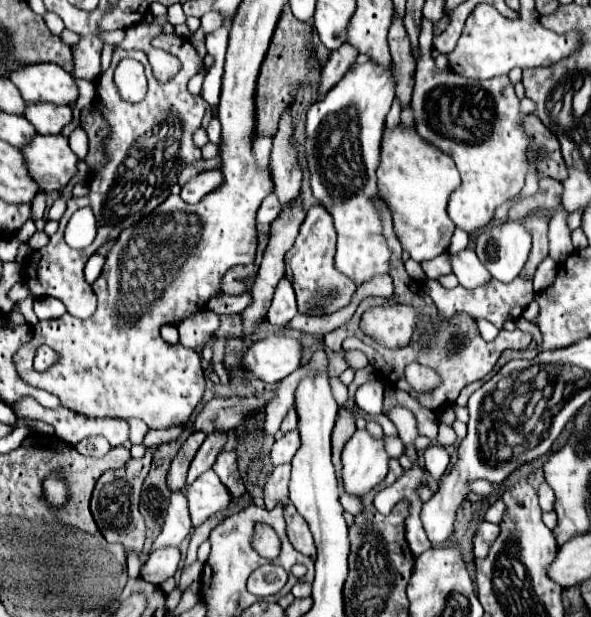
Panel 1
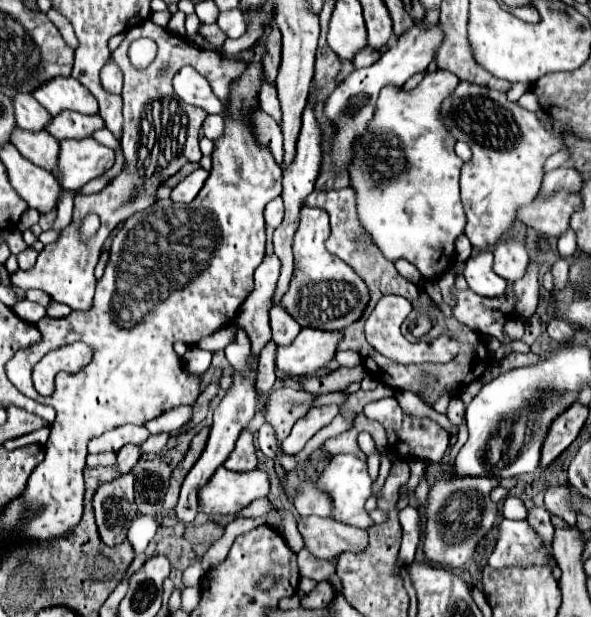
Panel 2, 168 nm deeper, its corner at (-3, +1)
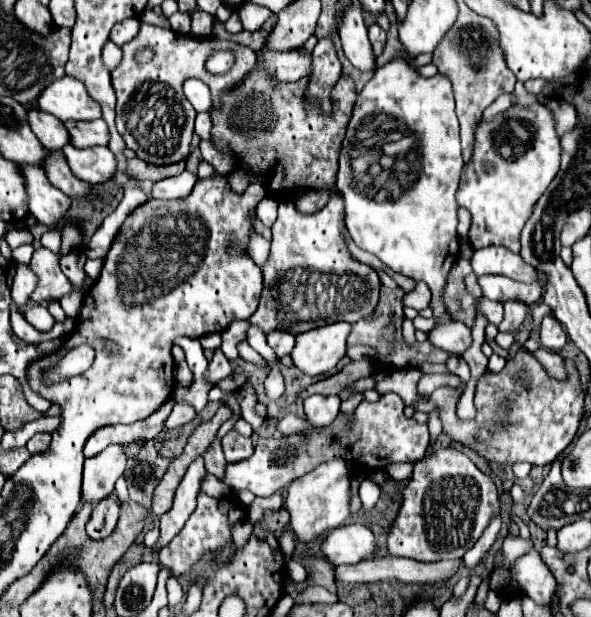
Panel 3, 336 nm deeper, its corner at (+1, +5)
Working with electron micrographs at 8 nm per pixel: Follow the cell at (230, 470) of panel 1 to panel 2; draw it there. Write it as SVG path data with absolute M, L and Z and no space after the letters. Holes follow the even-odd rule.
M250 431L240 433L234 451L224 461L224 467L230 471L236 471L236 473L246 473L246 471L256 469L256 449L252 445L252 433Z

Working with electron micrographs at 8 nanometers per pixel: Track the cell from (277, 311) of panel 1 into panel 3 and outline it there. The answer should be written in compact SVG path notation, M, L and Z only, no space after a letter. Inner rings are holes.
M272 331L268 335L268 345L274 349L276 357L284 357L290 355L290 351L294 349L294 335L286 333L286 331Z

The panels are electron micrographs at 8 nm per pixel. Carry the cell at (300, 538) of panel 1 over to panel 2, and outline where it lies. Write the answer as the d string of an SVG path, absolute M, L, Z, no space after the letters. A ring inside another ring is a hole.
M298 517L298 531L302 533L304 547L320 559L332 561L344 551L362 551L366 547L366 531L350 527L346 523L320 519L320 517Z

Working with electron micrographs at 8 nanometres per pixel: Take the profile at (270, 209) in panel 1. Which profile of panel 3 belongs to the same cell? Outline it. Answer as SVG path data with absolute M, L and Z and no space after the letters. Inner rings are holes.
M264 197L258 207L256 207L256 217L266 225L266 227L272 227L274 221L276 221L276 209L278 209L278 201L276 199L270 199L270 197Z

